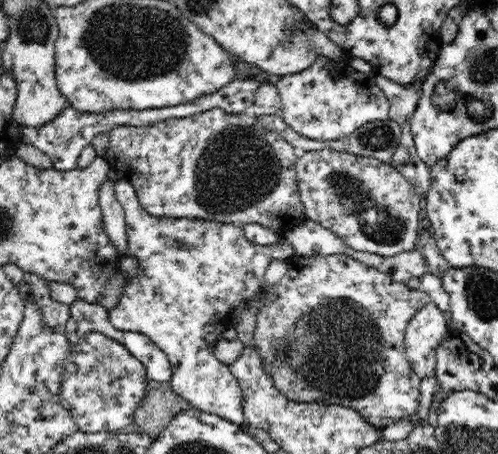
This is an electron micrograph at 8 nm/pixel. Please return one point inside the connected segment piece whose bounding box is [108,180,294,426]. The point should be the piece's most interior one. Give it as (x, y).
(197, 277)

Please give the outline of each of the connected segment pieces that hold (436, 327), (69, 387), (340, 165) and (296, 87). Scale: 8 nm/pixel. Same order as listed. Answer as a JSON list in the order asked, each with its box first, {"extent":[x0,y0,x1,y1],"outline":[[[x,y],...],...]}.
[{"extent":[406,302,448,379],"outline":[[[432,302],[419,308],[406,325],[406,359],[420,379],[436,375],[436,348],[448,330],[442,311]]]},{"extent":[60,331,148,434],"outline":[[[98,331],[87,332],[73,345],[72,352],[64,362],[61,380],[60,398],[63,408],[72,416],[79,430],[88,434],[102,431],[118,433],[118,430],[134,425],[134,412],[146,396],[148,382],[145,367],[126,349],[126,345]]]},{"extent":[295,148,420,257],"outline":[[[324,148],[304,153],[295,169],[307,220],[321,224],[357,251],[389,257],[416,248],[420,197],[390,163]]]},{"extent":[275,57,389,140],"outline":[[[318,57],[306,70],[281,76],[275,85],[281,98],[281,117],[291,129],[312,140],[340,140],[364,124],[389,117],[389,100],[372,74],[358,72],[342,60]]]}]

